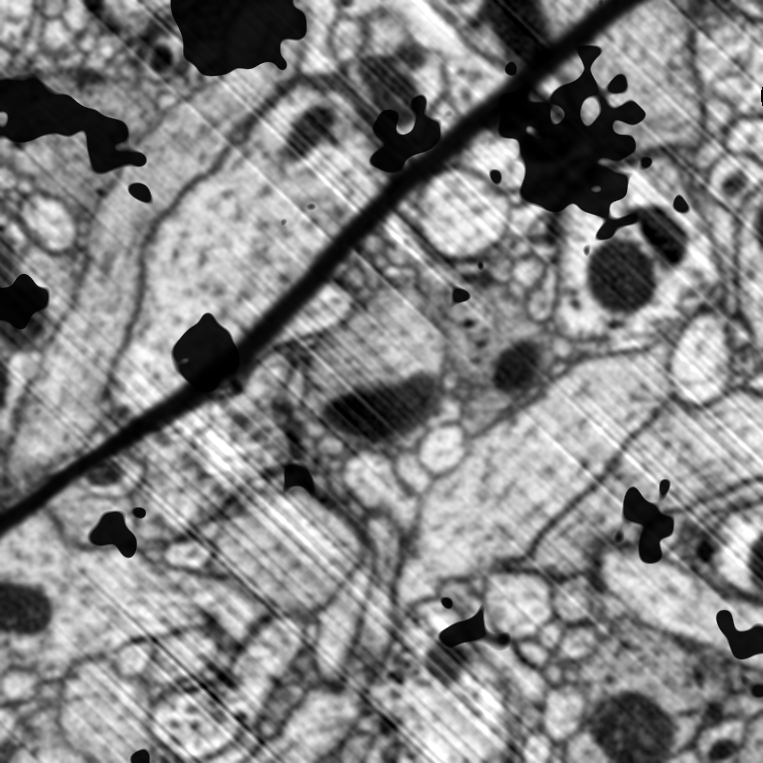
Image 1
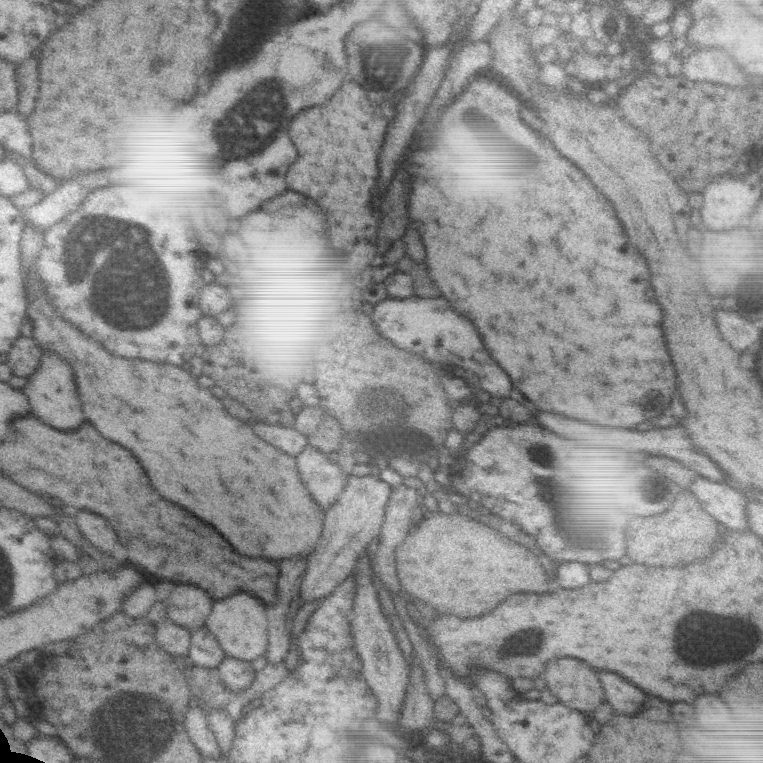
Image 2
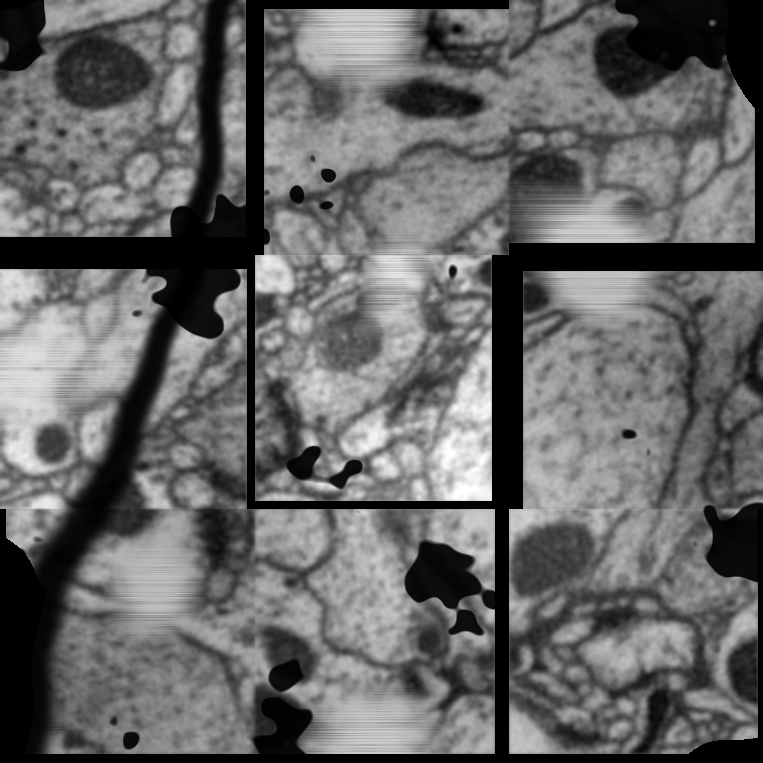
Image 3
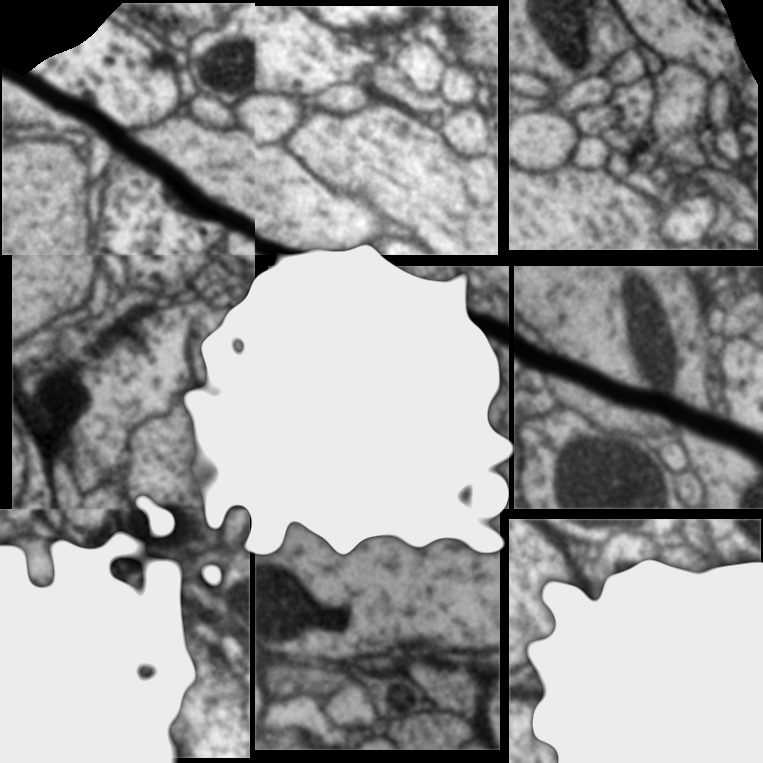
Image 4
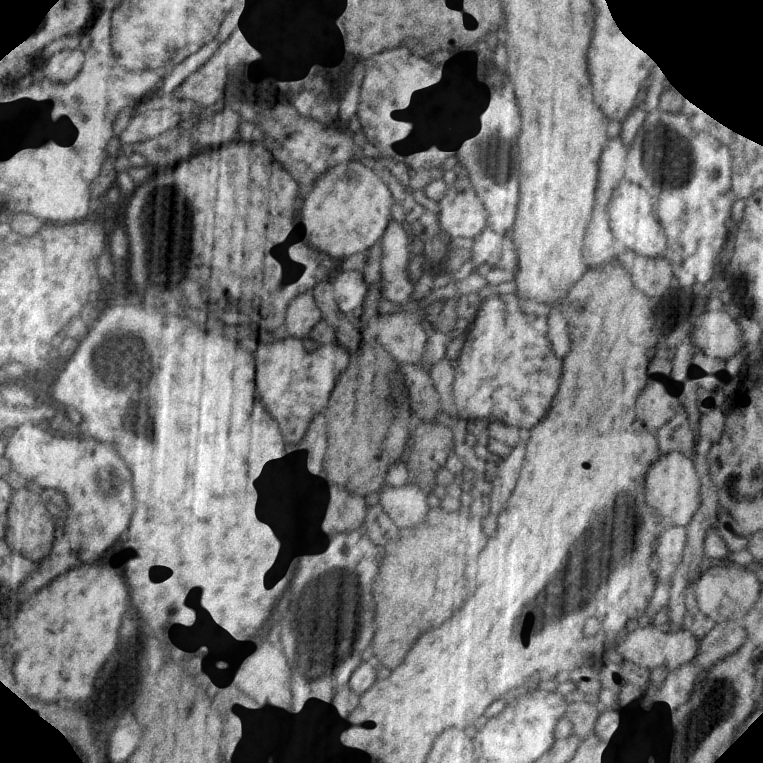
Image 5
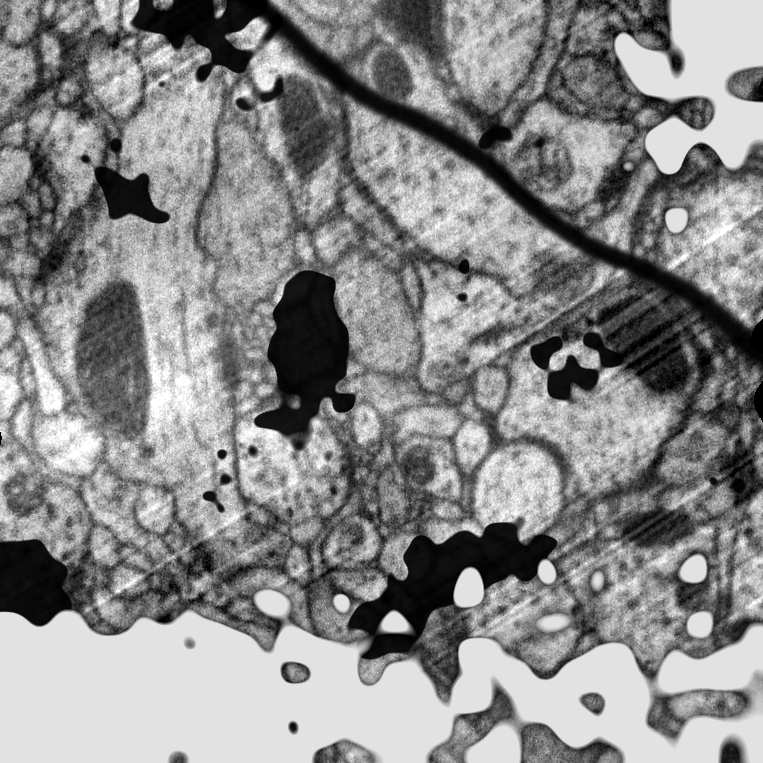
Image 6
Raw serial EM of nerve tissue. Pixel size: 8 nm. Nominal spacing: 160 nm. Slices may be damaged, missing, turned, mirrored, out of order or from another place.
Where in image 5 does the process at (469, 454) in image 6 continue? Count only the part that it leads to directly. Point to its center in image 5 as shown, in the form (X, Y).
(350, 290)

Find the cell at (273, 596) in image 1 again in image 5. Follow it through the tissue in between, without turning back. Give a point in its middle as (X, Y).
(422, 582)

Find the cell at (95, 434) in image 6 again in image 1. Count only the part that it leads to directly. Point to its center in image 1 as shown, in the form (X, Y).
(519, 602)

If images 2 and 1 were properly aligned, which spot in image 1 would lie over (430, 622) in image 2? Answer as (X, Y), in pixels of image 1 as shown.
(319, 606)

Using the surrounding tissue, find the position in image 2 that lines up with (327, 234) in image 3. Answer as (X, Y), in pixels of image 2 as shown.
(368, 534)

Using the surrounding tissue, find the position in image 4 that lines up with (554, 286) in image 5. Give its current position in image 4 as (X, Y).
(318, 212)

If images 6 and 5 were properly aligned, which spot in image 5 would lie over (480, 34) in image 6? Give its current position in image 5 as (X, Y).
(82, 619)

